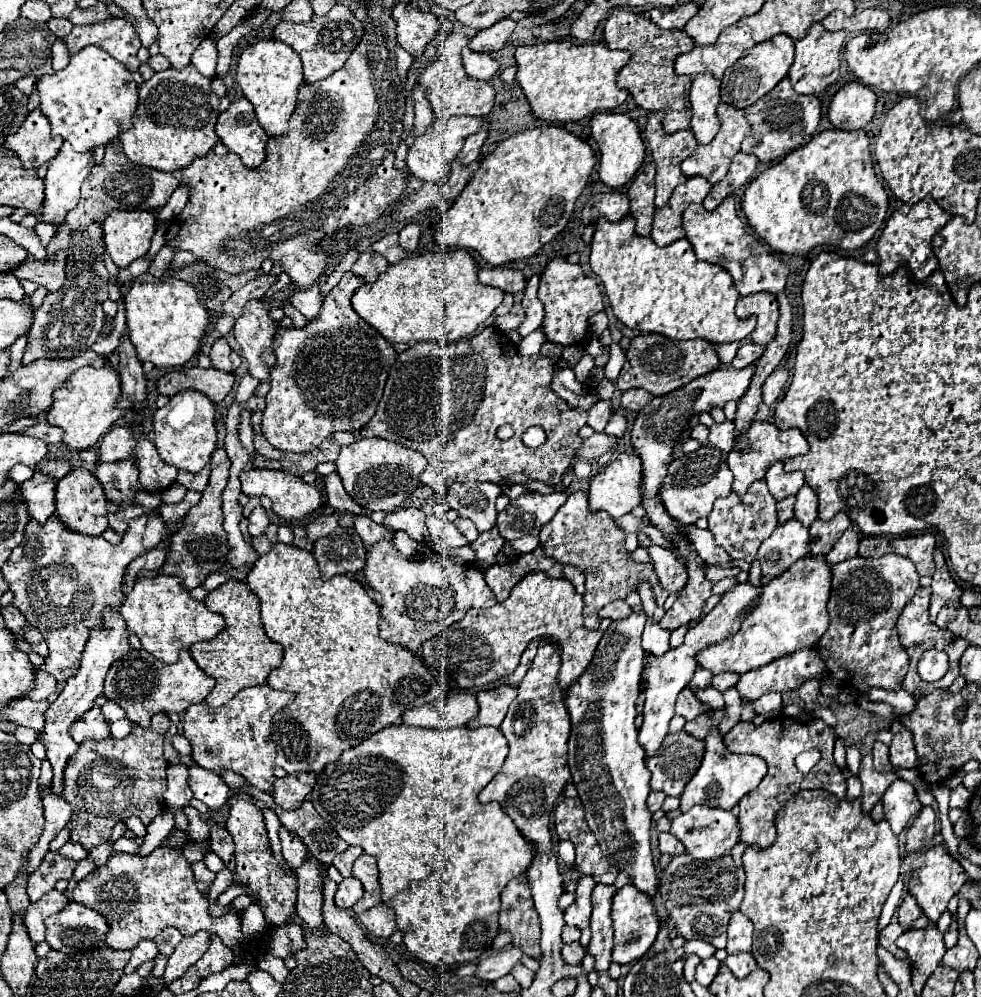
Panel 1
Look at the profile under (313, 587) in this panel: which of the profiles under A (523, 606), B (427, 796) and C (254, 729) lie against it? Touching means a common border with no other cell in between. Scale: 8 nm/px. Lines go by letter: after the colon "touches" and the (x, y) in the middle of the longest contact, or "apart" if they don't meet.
A: touches (428, 667)
B: touches (358, 743)
C: touches (276, 713)

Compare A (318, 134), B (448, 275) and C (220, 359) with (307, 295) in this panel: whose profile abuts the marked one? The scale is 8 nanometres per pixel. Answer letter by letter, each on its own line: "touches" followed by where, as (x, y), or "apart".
A: touches (307, 287)
B: apart
C: apart

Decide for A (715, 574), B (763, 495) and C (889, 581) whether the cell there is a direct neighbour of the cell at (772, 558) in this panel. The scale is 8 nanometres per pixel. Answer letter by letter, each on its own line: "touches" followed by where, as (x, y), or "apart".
A: apart
B: touches (764, 541)
C: apart

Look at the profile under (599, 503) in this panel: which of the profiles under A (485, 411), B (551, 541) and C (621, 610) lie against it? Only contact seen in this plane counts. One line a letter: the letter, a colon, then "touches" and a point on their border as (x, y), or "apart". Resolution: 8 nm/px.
A: apart
B: touches (597, 510)
C: apart

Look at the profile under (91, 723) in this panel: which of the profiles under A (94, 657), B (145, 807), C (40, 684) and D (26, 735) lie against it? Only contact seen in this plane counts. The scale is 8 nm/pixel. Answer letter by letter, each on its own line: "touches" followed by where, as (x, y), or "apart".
A: touches (75, 722)
B: touches (94, 740)
C: apart
D: apart

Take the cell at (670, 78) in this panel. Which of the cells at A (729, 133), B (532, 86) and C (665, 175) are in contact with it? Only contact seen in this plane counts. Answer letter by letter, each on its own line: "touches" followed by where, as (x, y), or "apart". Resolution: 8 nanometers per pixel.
A: apart
B: touches (622, 67)
C: touches (663, 126)

